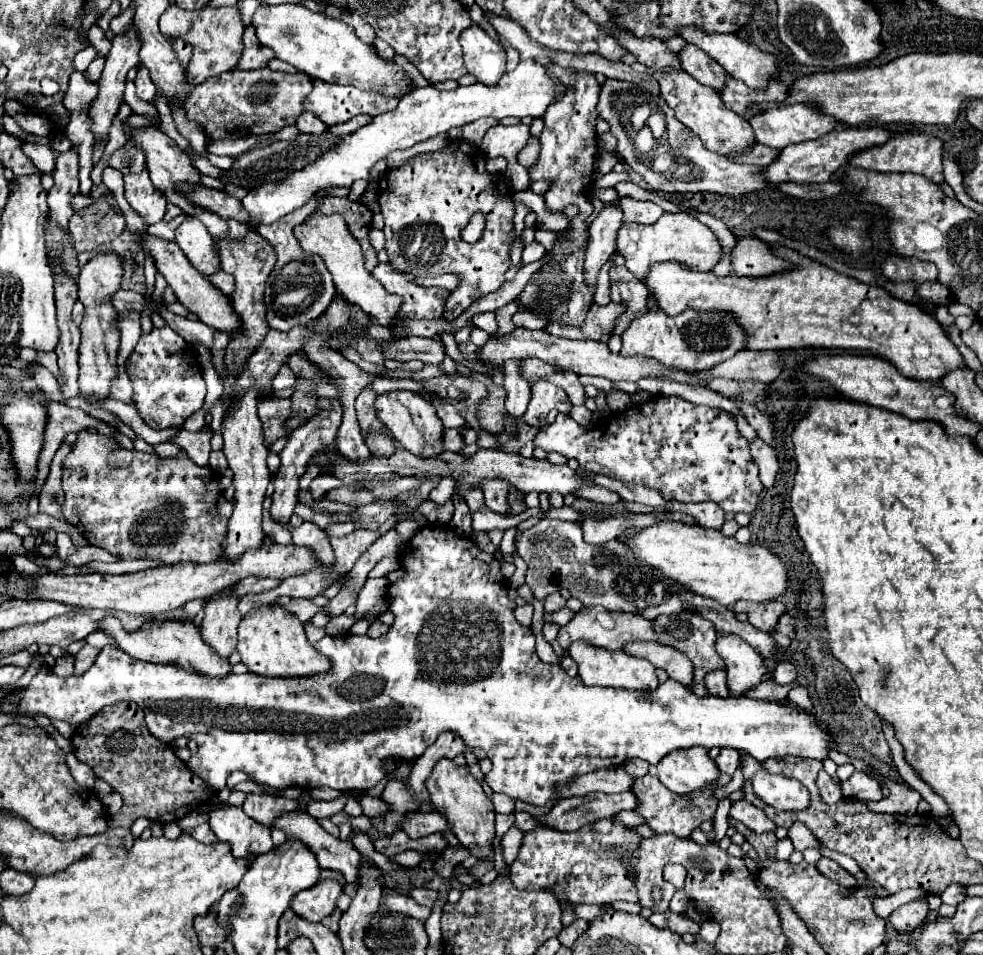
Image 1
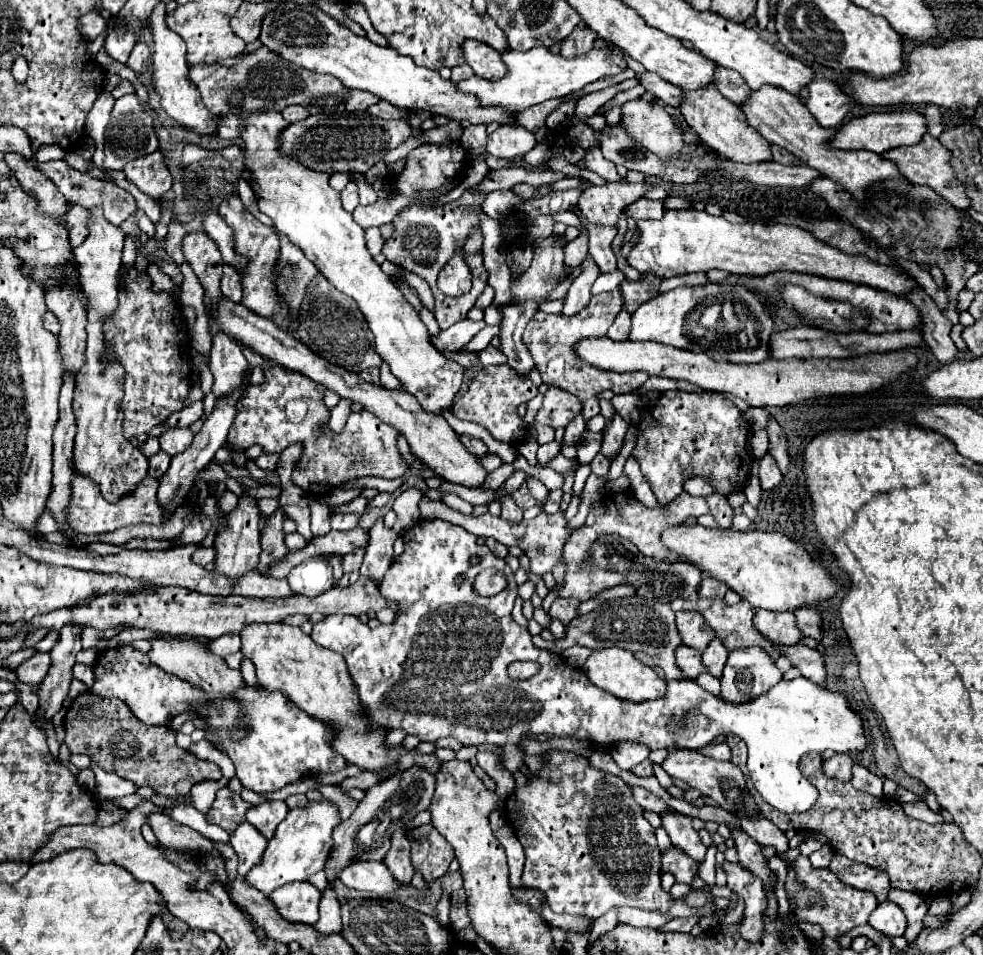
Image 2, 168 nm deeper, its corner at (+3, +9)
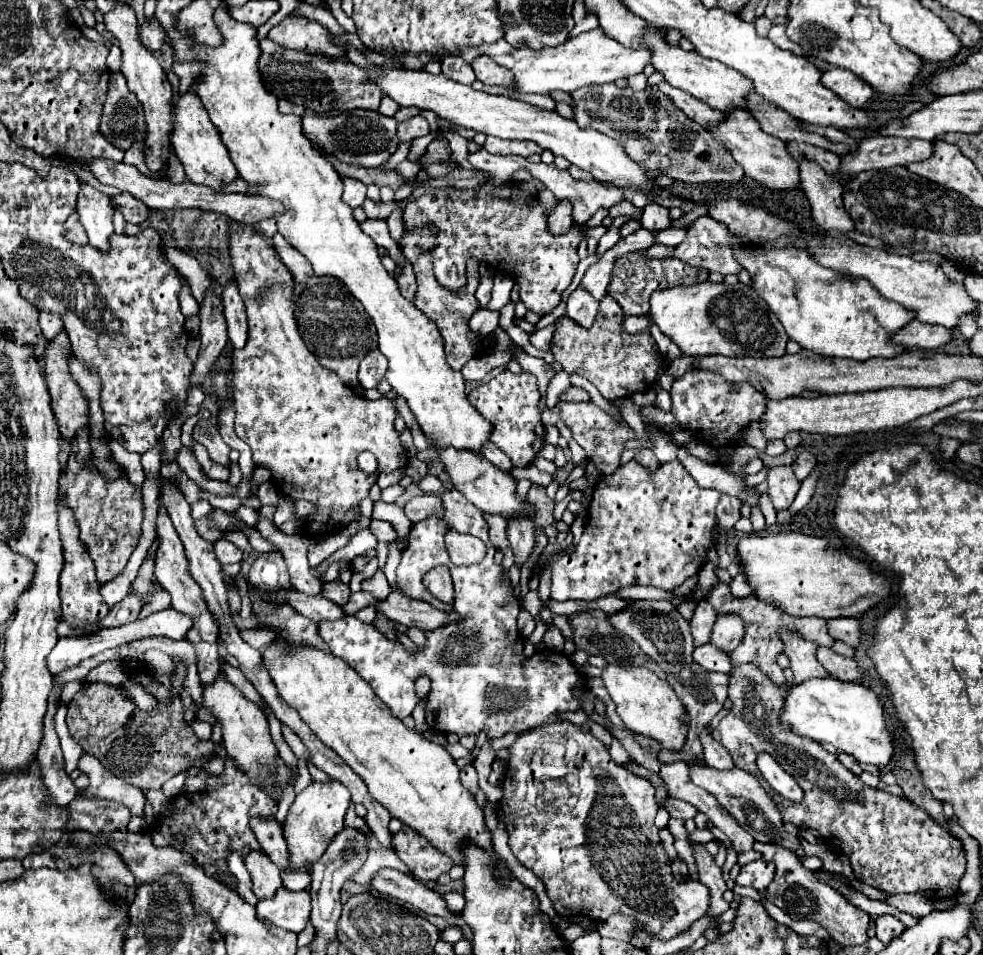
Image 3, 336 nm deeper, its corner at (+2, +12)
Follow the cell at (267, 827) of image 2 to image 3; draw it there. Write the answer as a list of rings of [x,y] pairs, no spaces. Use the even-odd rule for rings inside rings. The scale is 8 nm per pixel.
[[[252,818],[250,828],[256,834],[262,850],[270,856],[270,860],[280,866],[280,870],[286,868],[286,842],[282,838],[282,824],[274,818]]]

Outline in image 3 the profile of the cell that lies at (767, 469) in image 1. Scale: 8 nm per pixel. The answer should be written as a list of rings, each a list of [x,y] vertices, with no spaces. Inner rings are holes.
[[[790,466],[768,468],[766,484],[768,484],[766,492],[768,492],[776,510],[788,508],[798,492],[798,488],[800,488],[800,482],[794,478],[794,472],[790,470]]]

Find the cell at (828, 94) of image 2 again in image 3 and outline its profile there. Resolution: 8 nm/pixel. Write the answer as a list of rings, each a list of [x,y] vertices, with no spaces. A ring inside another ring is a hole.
[[[830,68],[822,74],[822,86],[832,90],[852,108],[862,108],[866,100],[872,96],[872,86],[858,78],[854,72],[844,68]]]

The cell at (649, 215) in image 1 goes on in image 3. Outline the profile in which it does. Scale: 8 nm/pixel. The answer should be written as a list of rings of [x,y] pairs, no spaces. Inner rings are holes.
[[[652,202],[644,208],[644,214],[640,218],[640,224],[646,230],[664,230],[670,226],[670,216],[668,216],[668,208]]]

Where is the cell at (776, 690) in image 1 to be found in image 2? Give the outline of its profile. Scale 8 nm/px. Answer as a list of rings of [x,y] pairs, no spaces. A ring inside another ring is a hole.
[[[795,645],[795,647],[785,647],[785,657],[801,671],[803,677],[811,679],[813,683],[827,685],[827,671],[823,657],[817,649],[809,649],[805,645]]]

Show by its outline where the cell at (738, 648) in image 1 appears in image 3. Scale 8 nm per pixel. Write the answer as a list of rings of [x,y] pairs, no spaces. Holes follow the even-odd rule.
[[[756,664],[734,666],[728,676],[728,700],[732,702],[732,708],[728,716],[720,720],[720,726],[712,736],[726,746],[738,768],[750,772],[758,780],[762,780],[762,776],[754,762],[756,754],[762,750],[774,754],[778,764],[794,774],[798,784],[806,790],[802,802],[786,802],[782,796],[768,792],[778,804],[784,824],[816,830],[828,846],[834,844],[850,858],[858,880],[884,892],[920,892],[933,899],[952,898],[958,893],[958,882],[966,870],[966,854],[956,836],[910,800],[862,784],[858,776],[850,774],[850,770],[846,770],[838,758],[828,754],[818,742],[782,730],[778,714],[782,710],[784,692],[762,674]]]

